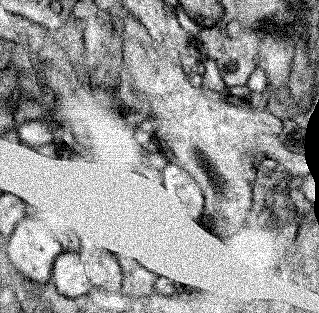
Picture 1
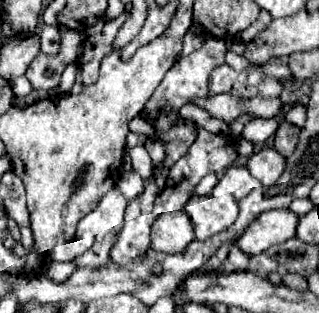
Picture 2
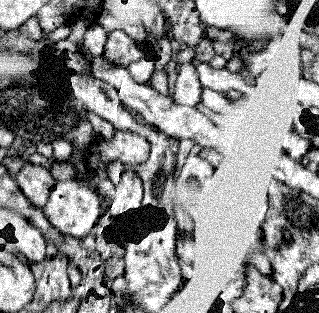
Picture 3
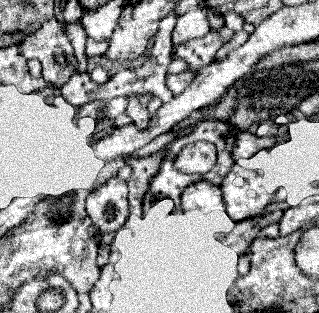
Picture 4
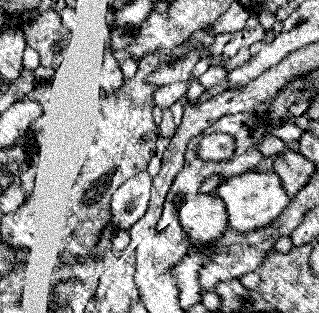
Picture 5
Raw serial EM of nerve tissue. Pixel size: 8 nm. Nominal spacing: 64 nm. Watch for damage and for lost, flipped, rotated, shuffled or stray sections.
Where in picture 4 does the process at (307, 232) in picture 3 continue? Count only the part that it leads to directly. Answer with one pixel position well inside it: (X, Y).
(57, 236)

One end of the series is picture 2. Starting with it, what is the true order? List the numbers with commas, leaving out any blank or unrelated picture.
2, 1, 5, 4, 3

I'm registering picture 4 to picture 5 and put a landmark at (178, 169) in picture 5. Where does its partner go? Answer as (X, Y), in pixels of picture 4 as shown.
(161, 177)

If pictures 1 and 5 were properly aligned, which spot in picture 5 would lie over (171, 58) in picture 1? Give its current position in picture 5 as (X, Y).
(153, 51)

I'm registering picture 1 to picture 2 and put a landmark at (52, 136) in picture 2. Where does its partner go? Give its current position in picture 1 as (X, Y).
(227, 126)

